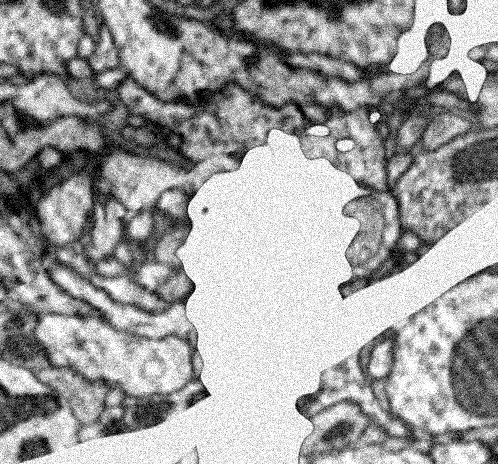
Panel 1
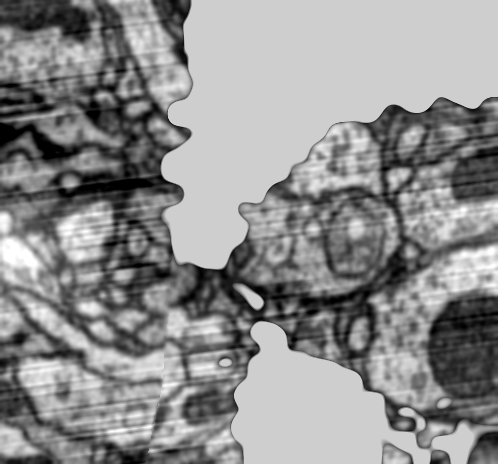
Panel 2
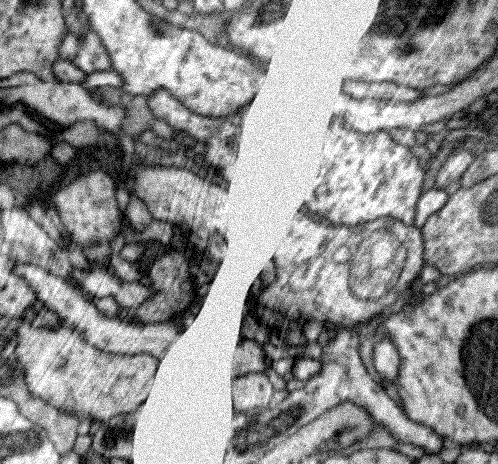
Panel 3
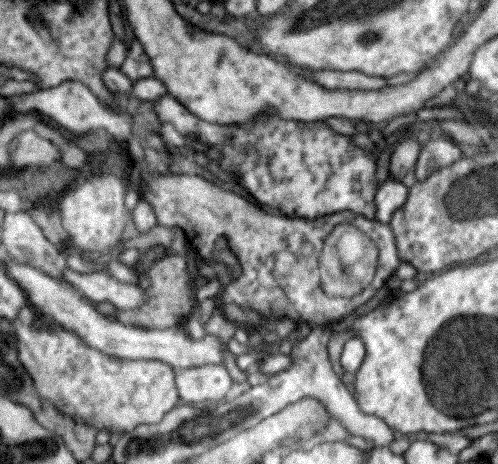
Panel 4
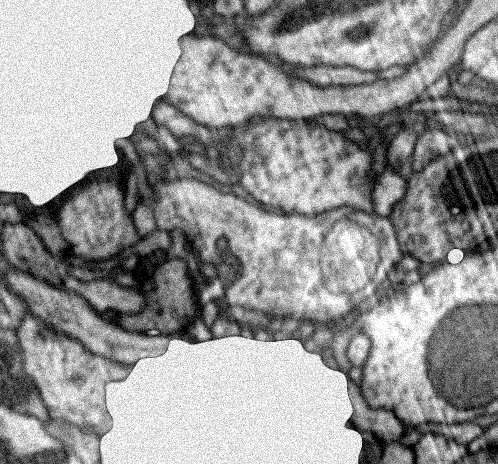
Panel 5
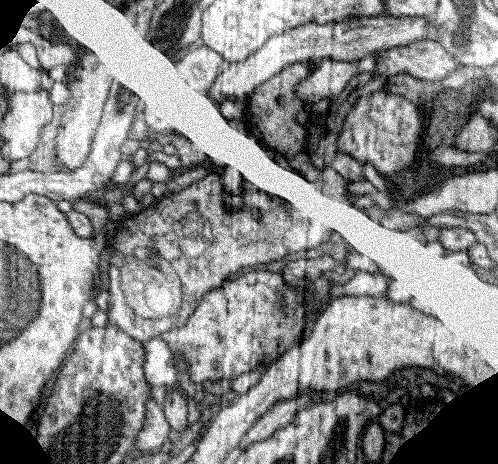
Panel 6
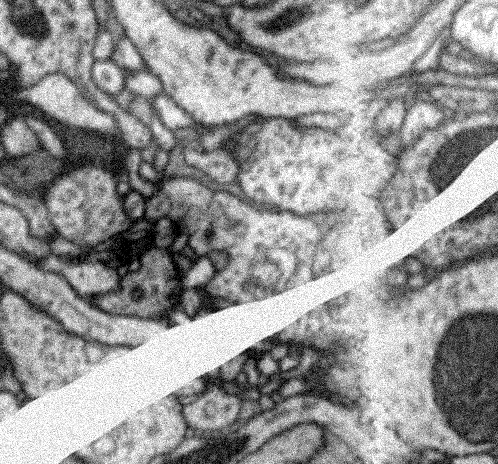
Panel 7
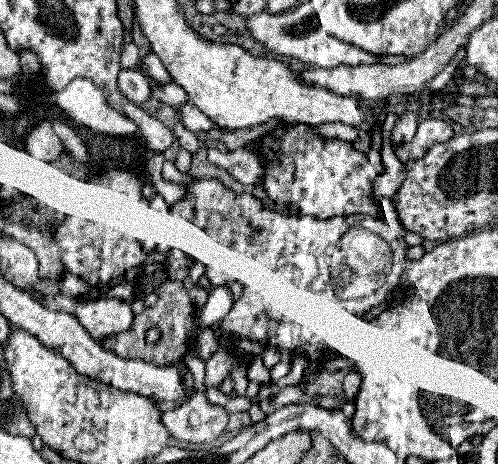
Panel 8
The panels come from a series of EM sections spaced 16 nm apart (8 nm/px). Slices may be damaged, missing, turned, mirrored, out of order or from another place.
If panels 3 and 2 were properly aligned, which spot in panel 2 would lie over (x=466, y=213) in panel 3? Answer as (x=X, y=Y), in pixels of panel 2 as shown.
(x=438, y=187)

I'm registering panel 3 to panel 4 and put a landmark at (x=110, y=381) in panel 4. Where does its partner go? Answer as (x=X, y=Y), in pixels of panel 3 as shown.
(x=96, y=374)

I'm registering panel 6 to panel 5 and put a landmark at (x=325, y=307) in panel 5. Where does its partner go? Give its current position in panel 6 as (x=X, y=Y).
(x=134, y=233)

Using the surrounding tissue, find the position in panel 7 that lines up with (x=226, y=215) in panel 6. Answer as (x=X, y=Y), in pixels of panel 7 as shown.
(x=231, y=255)

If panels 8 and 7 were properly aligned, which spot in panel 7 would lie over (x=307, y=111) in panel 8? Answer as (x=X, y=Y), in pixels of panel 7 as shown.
(x=283, y=106)

